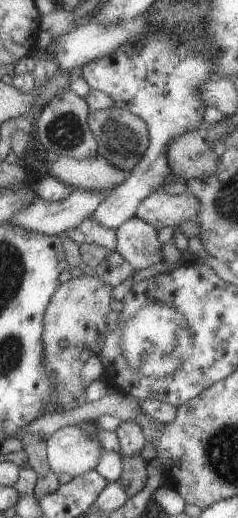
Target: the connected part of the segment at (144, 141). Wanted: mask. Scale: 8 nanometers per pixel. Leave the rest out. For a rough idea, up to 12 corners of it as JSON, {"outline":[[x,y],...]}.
{"outline":[[116,107],[90,111],[96,155],[128,174],[149,144],[145,122]]}

